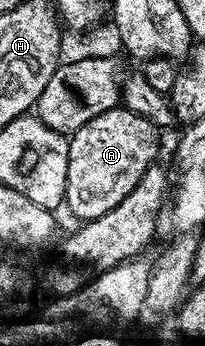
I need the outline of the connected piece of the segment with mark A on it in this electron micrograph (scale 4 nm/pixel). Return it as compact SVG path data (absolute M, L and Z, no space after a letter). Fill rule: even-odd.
M124 107L103 111L83 123L83 127L69 137L64 208L69 208L78 217L76 220L84 223L107 215L111 207L119 207L158 160L157 148L161 141L157 133L158 126L152 121Z

